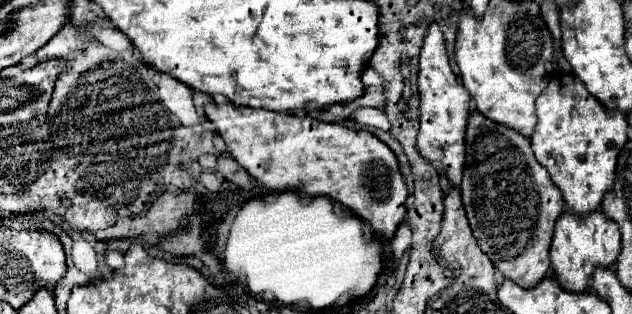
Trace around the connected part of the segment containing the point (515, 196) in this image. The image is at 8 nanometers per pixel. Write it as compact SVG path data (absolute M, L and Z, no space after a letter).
M471 112L465 130L465 170L461 180L463 206L471 224L471 230L481 246L481 250L491 258L491 262L501 270L501 274L523 288L531 288L549 270L549 244L553 236L553 224L565 208L563 196L551 182L549 172L535 160L529 146L529 138L509 126L497 124L485 118L481 112Z

